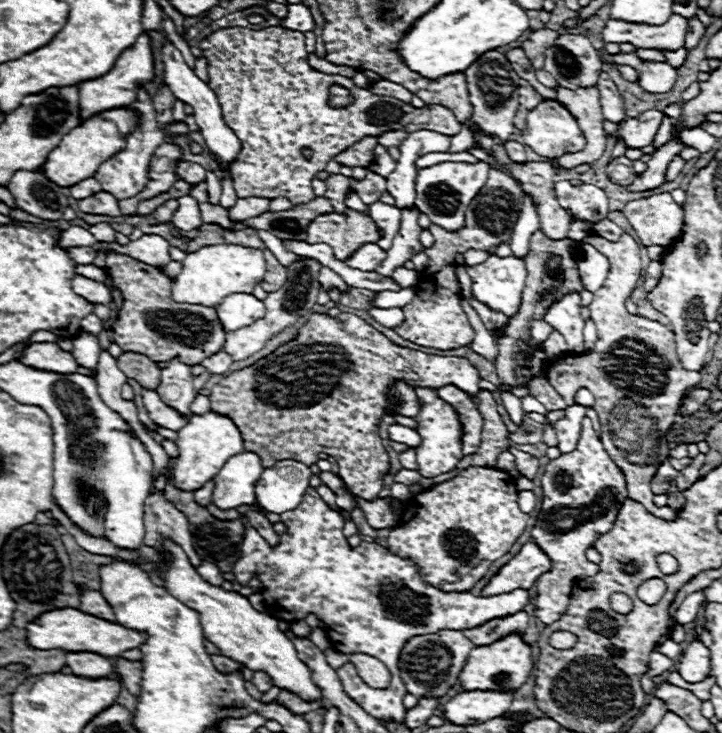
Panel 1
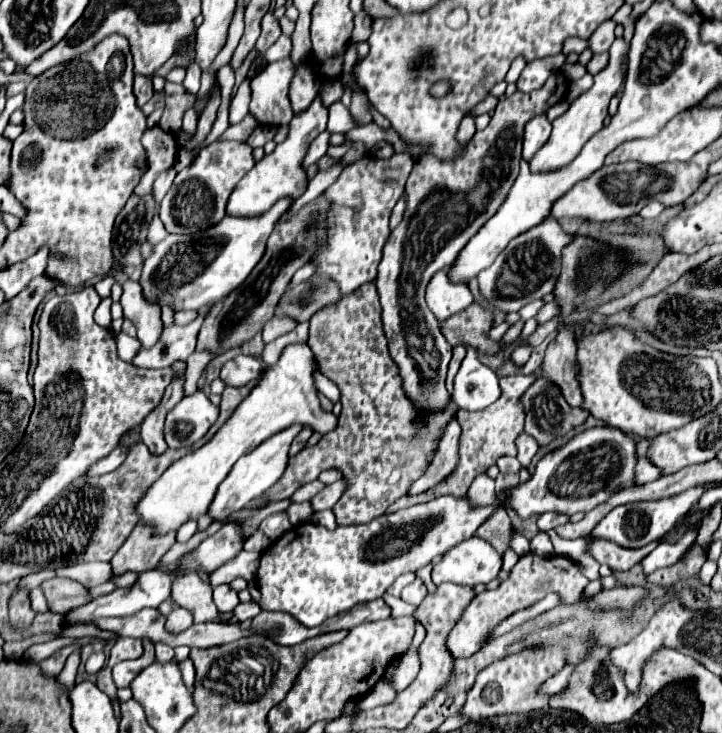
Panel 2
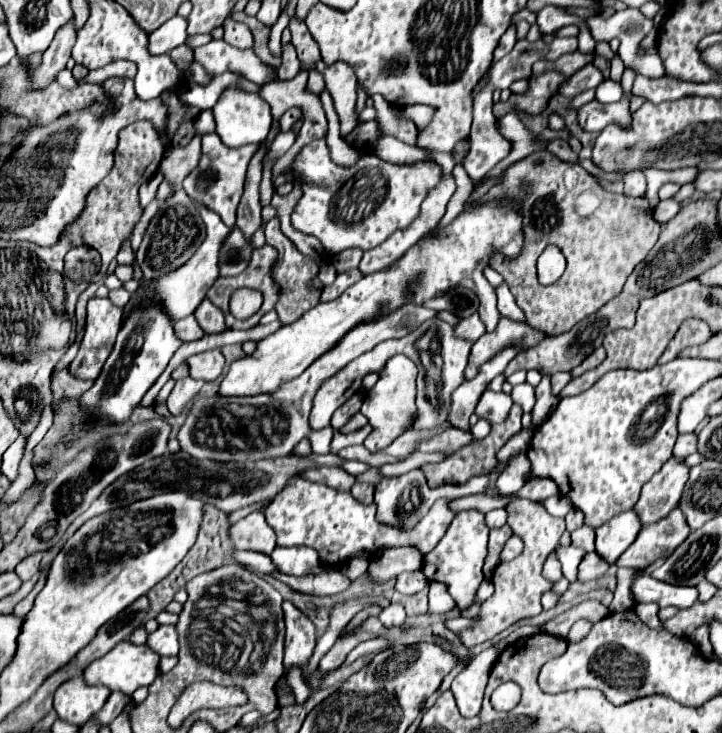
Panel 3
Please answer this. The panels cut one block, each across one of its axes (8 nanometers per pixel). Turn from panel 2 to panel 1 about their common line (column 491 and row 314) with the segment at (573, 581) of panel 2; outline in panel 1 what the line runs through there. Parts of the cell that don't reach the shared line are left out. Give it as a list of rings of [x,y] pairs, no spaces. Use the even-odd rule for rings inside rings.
[[[622,234],[618,242],[608,242],[600,236],[584,238],[584,242],[588,240],[610,260],[610,274],[590,302],[590,318],[600,320],[598,348],[586,354],[572,354],[558,358],[556,362],[546,362],[544,376],[562,394],[568,406],[574,406],[574,394],[580,388],[586,388],[596,398],[598,416],[606,418],[612,414],[612,420],[600,420],[602,442],[604,450],[626,476],[628,498],[640,502],[650,514],[671,521],[677,517],[678,510],[654,506],[650,480],[670,452],[668,442],[662,438],[672,428],[684,396],[698,386],[700,374],[682,368],[676,356],[674,334],[666,326],[656,320],[632,316],[626,310],[626,296],[632,294],[644,270],[636,240],[628,234]]]

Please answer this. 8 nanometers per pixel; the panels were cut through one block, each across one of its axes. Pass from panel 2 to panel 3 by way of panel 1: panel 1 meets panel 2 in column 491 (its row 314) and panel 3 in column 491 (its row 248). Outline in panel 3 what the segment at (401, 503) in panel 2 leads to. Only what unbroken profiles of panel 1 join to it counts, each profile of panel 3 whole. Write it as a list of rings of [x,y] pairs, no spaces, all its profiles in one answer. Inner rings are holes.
[[[514,404],[512,410],[510,410],[508,420],[502,422],[502,424],[498,424],[498,426],[492,426],[492,430],[490,430],[490,434],[488,434],[486,438],[474,440],[474,442],[466,444],[464,448],[456,450],[450,458],[446,458],[446,460],[440,462],[440,464],[426,464],[426,466],[424,466],[424,474],[426,474],[426,478],[428,478],[428,486],[430,486],[430,488],[436,488],[436,486],[442,486],[442,484],[458,484],[458,482],[462,484],[462,482],[468,482],[472,476],[480,476],[480,474],[490,472],[490,470],[498,464],[496,452],[498,452],[514,434],[518,434],[518,432],[522,430],[520,418],[522,418],[522,408]]]

